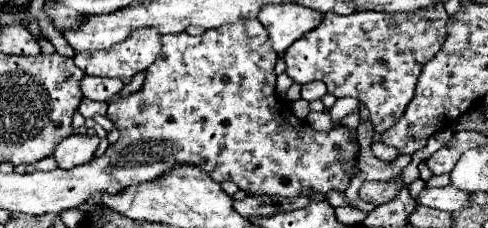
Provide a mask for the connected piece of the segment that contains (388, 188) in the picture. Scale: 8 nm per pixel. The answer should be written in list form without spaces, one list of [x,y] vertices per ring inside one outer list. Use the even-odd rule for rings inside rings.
[[[398,176],[388,180],[388,182],[364,182],[360,188],[360,200],[374,202],[378,206],[378,204],[392,200],[398,194],[398,190],[404,186],[406,184]]]

